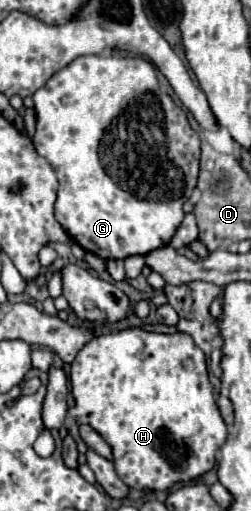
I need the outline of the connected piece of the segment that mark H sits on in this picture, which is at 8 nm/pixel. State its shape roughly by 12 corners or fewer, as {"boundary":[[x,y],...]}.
{"boundary":[[125,328],[71,364],[75,406],[129,488],[215,466],[205,354]]}

